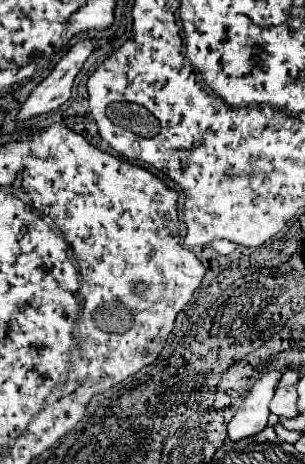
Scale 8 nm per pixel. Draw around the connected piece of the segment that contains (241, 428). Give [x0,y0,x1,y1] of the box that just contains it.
[228,370,282,442]

